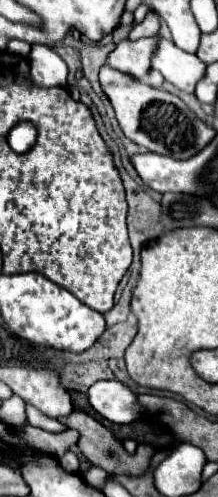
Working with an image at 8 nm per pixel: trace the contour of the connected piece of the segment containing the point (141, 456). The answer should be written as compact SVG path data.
M73 410L69 416L63 416L61 422L81 434L83 444L79 444L79 450L85 454L85 458L91 462L91 466L101 468L101 470L105 470L107 474L125 474L125 476L143 476L143 474L149 470L151 458L153 458L153 454L155 454L155 448L153 448L153 446L139 444L139 446L137 446L137 452L135 452L135 454L129 454L129 452L123 448L121 440L117 440L111 430L107 430L103 424L99 424L95 418L87 416L87 414L81 412L81 410Z

